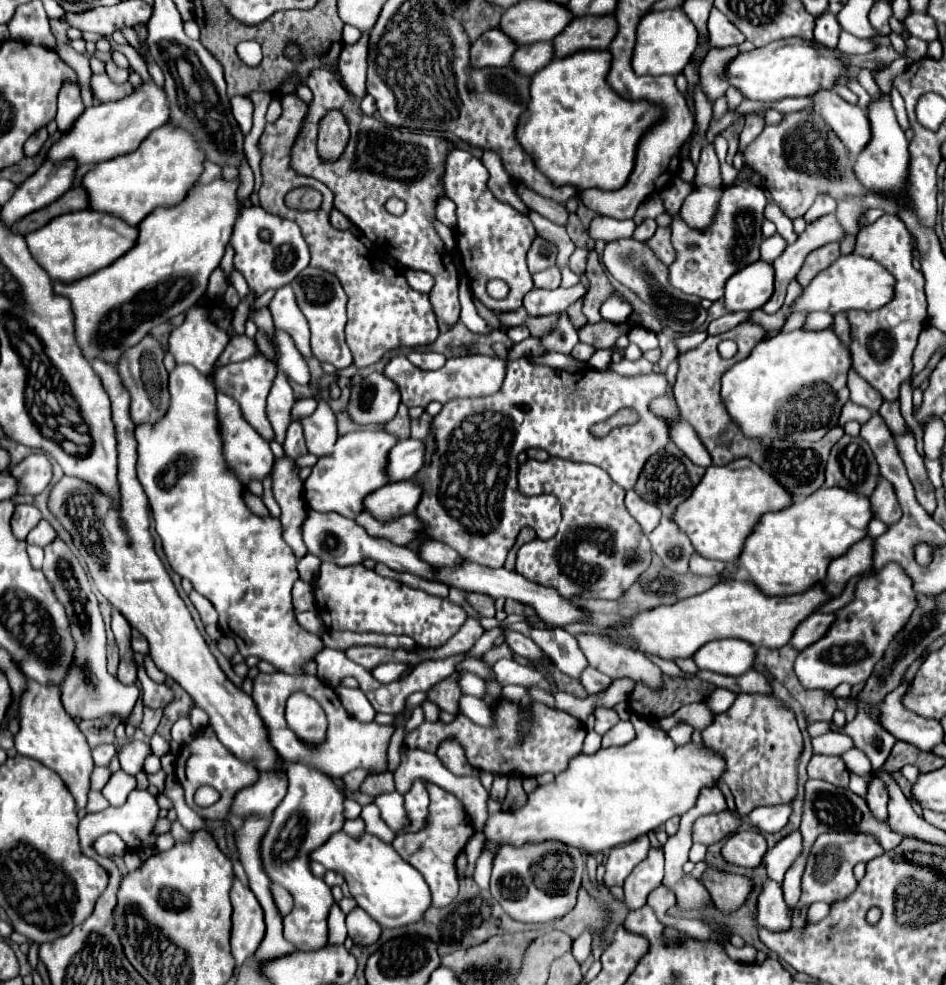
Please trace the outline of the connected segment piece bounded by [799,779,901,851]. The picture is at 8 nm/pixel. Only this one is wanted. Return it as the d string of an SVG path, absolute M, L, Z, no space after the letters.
M809 779L805 783L803 821L801 821L799 831L803 835L805 851L809 851L809 845L817 839L817 835L827 833L827 831L851 831L851 833L873 835L885 851L891 851L901 843L901 835L893 833L887 823L877 823L877 819L873 819L873 815L871 815L863 797L851 793L849 789L833 787L833 783L827 783L827 781L821 781L821 779Z

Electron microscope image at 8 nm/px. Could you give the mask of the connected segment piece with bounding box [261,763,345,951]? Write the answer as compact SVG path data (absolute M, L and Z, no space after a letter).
M289 763L287 779L289 793L273 811L271 825L261 841L261 863L271 883L281 883L293 895L293 909L283 919L285 939L291 941L299 951L315 951L327 943L327 917L335 901L323 879L317 879L311 873L309 855L333 833L341 831L345 821L341 815L343 795L331 777L301 763Z

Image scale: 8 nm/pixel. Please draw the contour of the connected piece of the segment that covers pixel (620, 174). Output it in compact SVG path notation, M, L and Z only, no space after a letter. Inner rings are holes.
M577 51L577 55L569 55L565 59L553 59L547 67L539 69L533 79L531 79L531 85L529 85L529 103L527 103L527 111L519 117L519 123L517 123L517 141L519 145L523 147L523 151L533 159L535 167L551 181L555 183L555 187L563 187L563 185L571 185L575 187L579 193L585 191L585 189L601 189L601 191L615 191L619 187L623 187L633 171L633 163L635 163L635 151L637 151L637 143L643 135L643 131L647 131L649 125L653 125L657 119L659 119L659 107L647 103L647 101L637 101L637 103L631 103L623 97L619 97L607 83L605 83L605 75L609 71L609 51Z

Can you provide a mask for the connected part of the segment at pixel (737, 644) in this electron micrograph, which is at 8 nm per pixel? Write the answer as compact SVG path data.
M737 639L711 641L693 655L693 661L699 669L737 677L751 669L755 661L755 647Z

